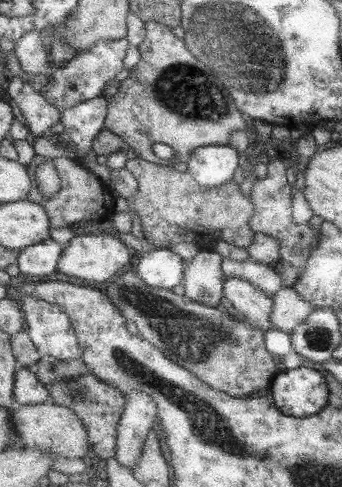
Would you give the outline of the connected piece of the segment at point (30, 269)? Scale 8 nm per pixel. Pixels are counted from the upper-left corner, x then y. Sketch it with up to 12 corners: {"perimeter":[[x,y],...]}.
{"perimeter":[[47,239],[19,251],[22,274],[58,270],[65,246]]}

